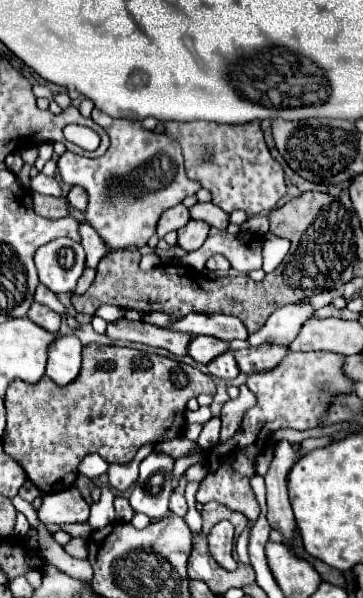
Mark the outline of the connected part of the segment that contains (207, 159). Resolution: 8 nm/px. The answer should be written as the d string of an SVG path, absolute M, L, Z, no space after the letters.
M170 121L164 123L164 133L178 141L184 155L186 175L192 181L198 181L204 189L208 189L212 193L212 203L218 205L222 211L232 213L236 209L242 209L248 217L252 217L276 209L278 201L284 197L284 171L280 163L272 159L264 143L260 121L244 125L222 125L208 121Z

